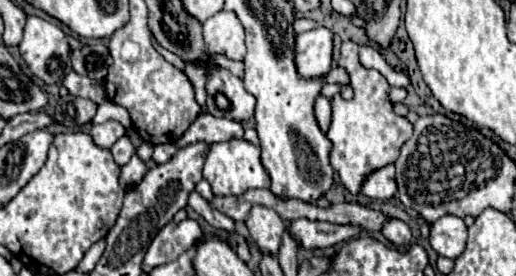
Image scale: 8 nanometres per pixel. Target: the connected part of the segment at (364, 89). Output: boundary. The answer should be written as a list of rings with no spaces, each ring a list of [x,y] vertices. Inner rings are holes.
[[[344,41],[340,47],[338,67],[346,69],[350,77],[350,85],[354,89],[352,99],[344,99],[340,93],[332,97],[332,125],[326,137],[334,143],[330,153],[330,163],[334,171],[340,175],[344,187],[358,195],[358,187],[362,187],[362,179],[370,175],[370,171],[378,171],[378,167],[386,167],[396,163],[398,151],[414,133],[414,125],[394,113],[394,103],[390,101],[390,85],[388,81],[374,69],[364,69],[358,61],[358,45],[354,41]]]

